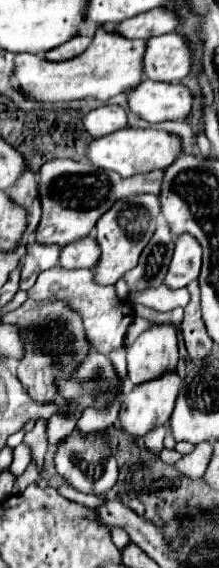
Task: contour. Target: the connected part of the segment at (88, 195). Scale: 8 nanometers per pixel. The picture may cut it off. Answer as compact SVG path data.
M53 159L41 165L37 171L39 177L39 201L43 209L43 217L35 231L35 239L39 243L57 243L65 247L67 243L89 235L97 223L97 219L121 197L133 193L155 193L159 195L163 183L163 169L155 169L151 173L141 173L135 177L121 179L117 173L95 169L87 161L73 159Z

